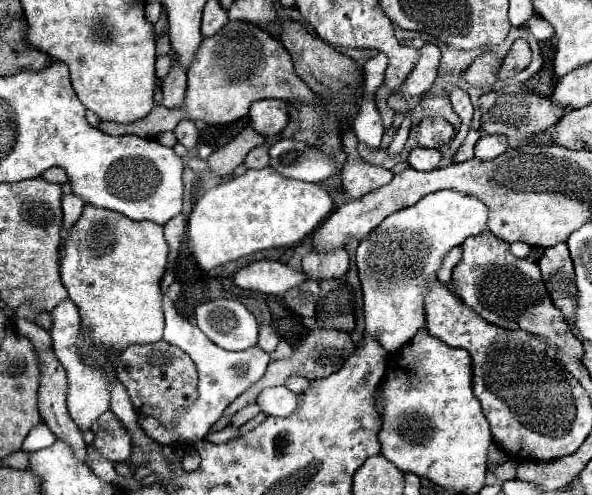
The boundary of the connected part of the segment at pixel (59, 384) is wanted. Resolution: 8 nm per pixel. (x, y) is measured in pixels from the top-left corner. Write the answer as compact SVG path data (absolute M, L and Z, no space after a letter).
M38 351L38 357L42 367L42 379L38 389L40 415L52 429L52 433L74 449L78 461L86 463L86 443L66 407L66 391L68 391L66 371L52 351L48 353Z

